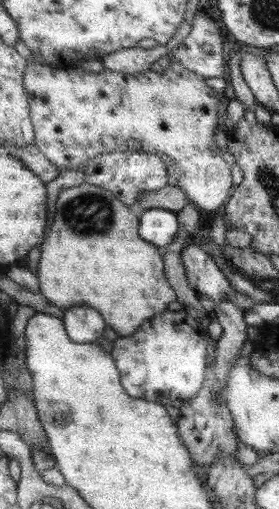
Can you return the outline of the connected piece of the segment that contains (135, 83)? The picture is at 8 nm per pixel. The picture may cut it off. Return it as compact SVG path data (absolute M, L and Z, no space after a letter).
M174 55L168 56L170 64L162 73L156 73L152 70L144 71L140 75L128 75L124 73L116 73L111 69L104 68L100 74L89 73L88 71L78 71L77 69L69 68L56 68L52 66L41 65L38 62L29 64L25 76L25 89L31 103L31 118L35 127L35 146L37 146L44 156L49 161L52 161L60 170L79 170L81 171L84 166L88 165L92 159L96 159L98 155L106 155L112 151L138 151L144 153L157 153L159 155L168 155L178 169L178 175L181 180L181 188L187 193L190 201L197 207L202 214L208 211L215 211L228 199L230 195L230 167L226 165L226 161L222 159L222 153L218 151L218 147L214 145L214 129L218 127L219 113L218 113L218 99L214 95L214 91L206 85L204 77L196 75L195 71L187 68L184 64L180 63Z

